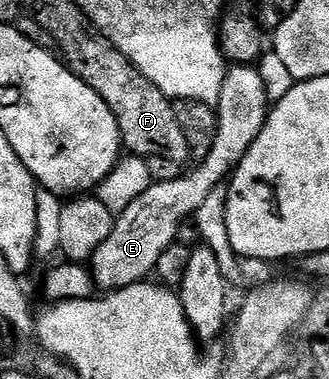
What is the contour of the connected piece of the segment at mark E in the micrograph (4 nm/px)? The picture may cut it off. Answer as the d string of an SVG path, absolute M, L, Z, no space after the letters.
M233 64L228 69L229 75L221 82L221 102L216 107L217 137L210 154L193 166L193 174L186 173L170 183L152 183L133 204L116 215L111 236L95 248L91 259L93 284L98 291L122 290L136 282L146 281L156 271L163 252L178 241L177 233L185 218L194 217L211 190L230 177L251 144L255 144L271 109L263 76L253 64Z

